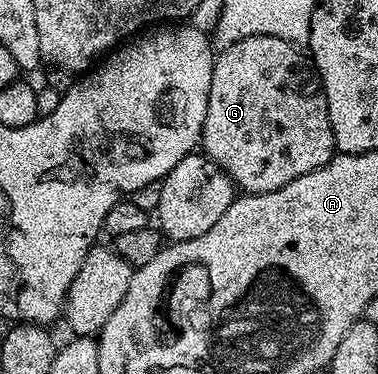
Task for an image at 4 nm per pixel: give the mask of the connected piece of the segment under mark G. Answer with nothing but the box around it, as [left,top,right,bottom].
[200,35,336,195]

